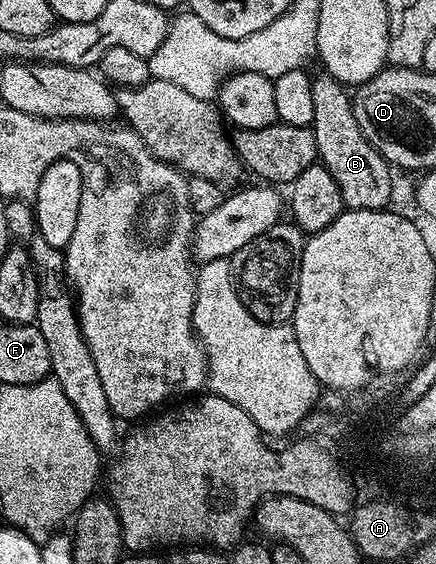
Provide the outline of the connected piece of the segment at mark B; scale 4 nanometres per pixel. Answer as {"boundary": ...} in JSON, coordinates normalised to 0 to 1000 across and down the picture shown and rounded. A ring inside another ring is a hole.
{"boundary":[[[752,131],[734,133],[720,133],[713,145],[713,176],[722,186],[722,209],[713,225],[722,238],[734,289],[745,293],[745,300],[768,316],[768,323],[778,323],[778,337],[787,344],[794,371],[890,371],[892,353],[901,348],[904,307],[897,294],[869,273],[869,266],[851,259],[833,230],[823,230],[823,216],[810,193],[810,174],[794,151],[780,149],[771,138]]]}

